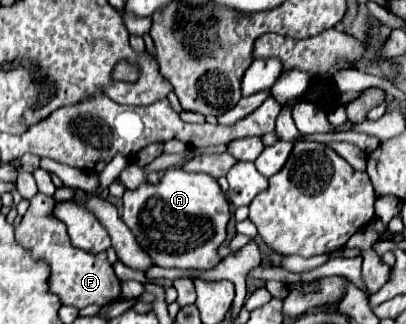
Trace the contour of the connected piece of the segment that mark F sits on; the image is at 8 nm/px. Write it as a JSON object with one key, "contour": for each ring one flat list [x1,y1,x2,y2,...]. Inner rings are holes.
{"contour":[[36,193,36,197,30,199,30,207,26,215,22,217,20,225,16,225,16,241,24,249,30,251,30,255,36,261,46,261,52,267,50,273,50,291,60,297,64,305,72,307,86,307,86,305,108,305,120,297,120,279,114,275,112,265,106,259,106,253,88,253,84,249,76,249,70,243,70,237,66,233,66,225,54,217,54,199],[32,219,32,221,30,221],[30,231,44,231,44,233,30,233]]}

